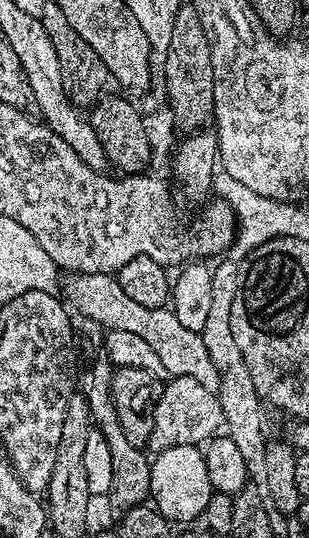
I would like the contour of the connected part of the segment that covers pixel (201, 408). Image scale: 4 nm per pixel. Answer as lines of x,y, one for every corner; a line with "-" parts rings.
172,377
170,384
160,389
157,402
153,405
153,429
148,447
161,453
169,447
204,445
222,431
225,419
221,404
214,392
207,390
195,378

